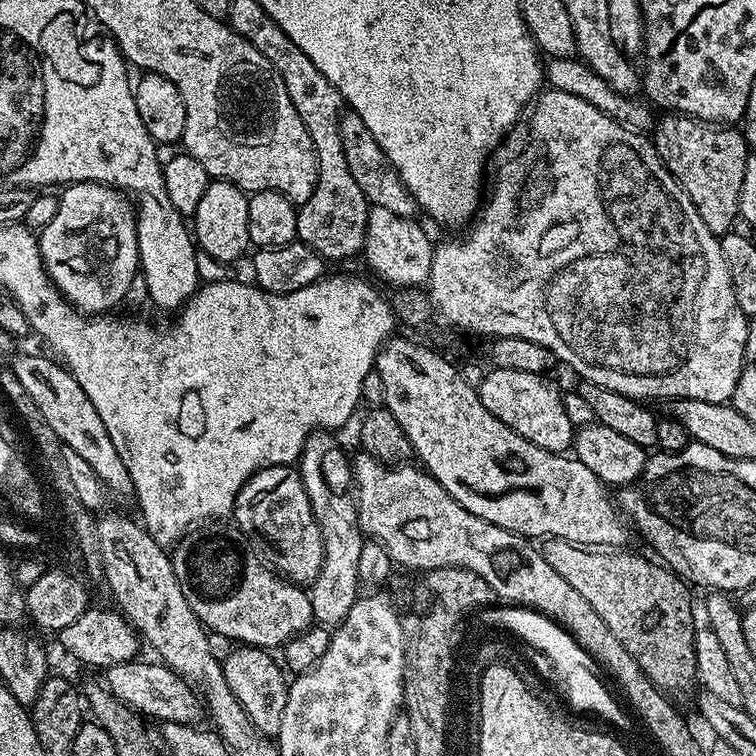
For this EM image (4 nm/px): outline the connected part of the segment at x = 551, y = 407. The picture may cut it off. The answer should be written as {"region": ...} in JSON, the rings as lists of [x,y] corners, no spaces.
{"region":[[[493,367],[488,377],[478,384],[480,401],[494,418],[522,434],[539,448],[549,448],[552,452],[567,453],[574,444],[574,423],[568,417],[568,408],[560,397],[560,392],[543,375],[523,373]]]}

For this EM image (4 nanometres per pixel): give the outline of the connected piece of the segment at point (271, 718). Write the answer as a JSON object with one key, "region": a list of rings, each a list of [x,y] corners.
{"region":[[[236,646],[232,654],[223,661],[223,670],[226,682],[229,683],[230,690],[236,695],[238,702],[243,706],[250,722],[262,737],[279,737],[282,726],[282,714],[288,701],[289,681],[284,681],[286,672],[276,660],[271,651],[247,647]]]}

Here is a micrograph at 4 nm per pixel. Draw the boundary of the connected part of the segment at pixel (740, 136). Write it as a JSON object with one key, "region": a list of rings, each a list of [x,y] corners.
{"region":[[[664,114],[656,128],[656,152],[659,163],[684,187],[690,202],[694,202],[698,210],[698,218],[706,222],[708,229],[717,234],[731,233],[732,223],[740,216],[742,178],[746,174],[746,162],[750,155],[748,141],[745,140],[743,131],[724,122],[700,120],[697,116]]]}

